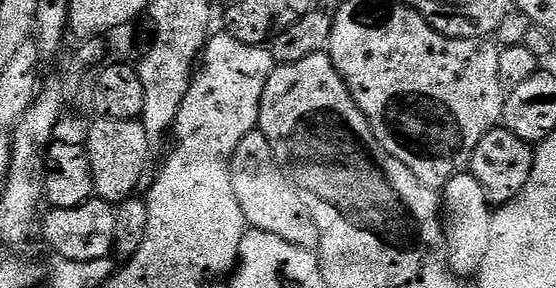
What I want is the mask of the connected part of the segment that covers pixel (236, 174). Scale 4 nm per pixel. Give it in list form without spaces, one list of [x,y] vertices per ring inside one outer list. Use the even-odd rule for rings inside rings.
[[[259,130],[246,134],[246,138],[238,142],[238,150],[234,150],[234,158],[228,165],[230,183],[234,185],[234,195],[238,197],[238,206],[242,206],[244,222],[249,229],[274,234],[299,248],[312,250],[319,245],[318,226],[302,198],[298,198],[290,182],[281,174],[274,150],[270,150],[270,142],[266,142],[266,134]]]

